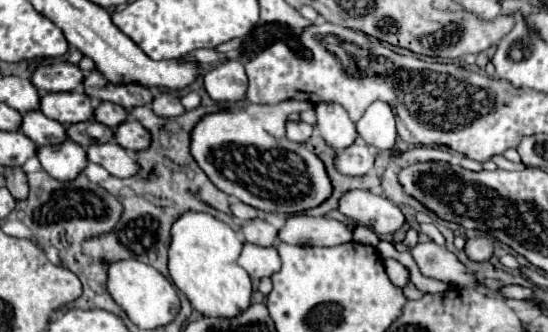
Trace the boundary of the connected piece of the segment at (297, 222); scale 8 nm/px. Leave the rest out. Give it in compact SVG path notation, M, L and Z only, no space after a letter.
M291 215L285 227L279 231L279 241L291 245L317 245L317 247L333 247L343 245L353 239L349 227L341 221L329 217L307 217L307 215Z

